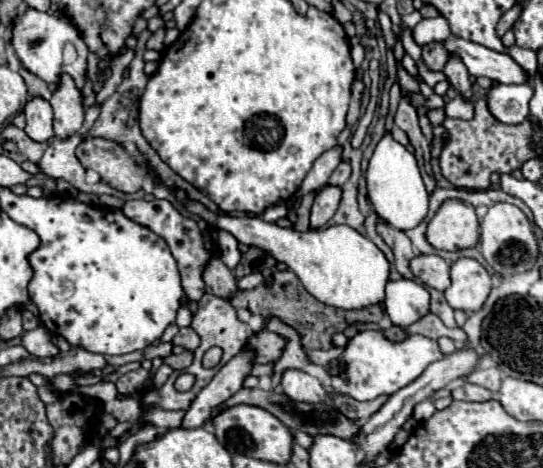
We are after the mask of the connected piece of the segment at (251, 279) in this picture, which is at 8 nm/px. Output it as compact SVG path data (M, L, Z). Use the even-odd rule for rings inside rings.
M252 272L252 274L248 274L248 276L244 276L240 282L238 282L238 288L240 290L252 290L252 288L256 288L258 284L262 284L262 274L260 272Z

